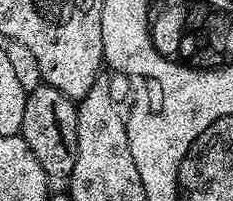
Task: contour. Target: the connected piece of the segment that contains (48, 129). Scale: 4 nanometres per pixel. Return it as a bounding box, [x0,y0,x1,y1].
[21,83,78,178]

